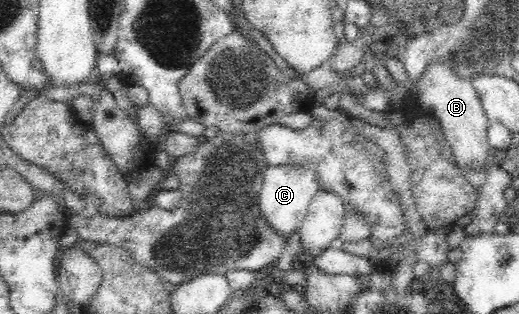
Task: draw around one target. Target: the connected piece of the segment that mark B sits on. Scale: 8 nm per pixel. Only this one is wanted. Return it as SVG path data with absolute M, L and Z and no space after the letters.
M439 60L429 64L421 73L413 83L413 92L423 109L425 107L433 109L432 113L440 123L442 135L446 145L452 150L455 163L460 167L477 171L487 169L488 162L492 158L489 154L492 147L488 142L488 127L491 120L487 117L471 79L457 75L449 62Z

